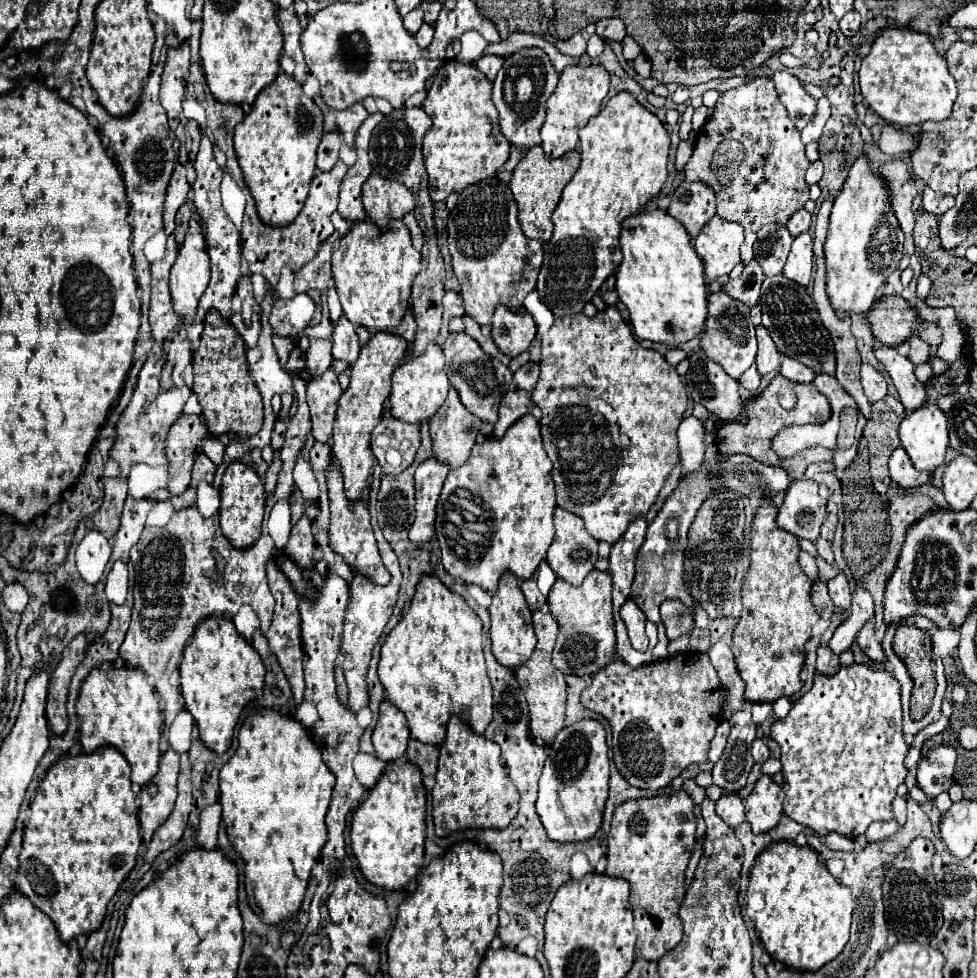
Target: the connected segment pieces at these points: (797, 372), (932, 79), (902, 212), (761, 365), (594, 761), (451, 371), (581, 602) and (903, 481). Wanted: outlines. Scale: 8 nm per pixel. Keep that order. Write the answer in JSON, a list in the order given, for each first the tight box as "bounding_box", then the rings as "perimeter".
[{"bounding_box":[781,357,817,383],"perimeter":[[[785,357],[783,365],[781,365],[781,375],[791,379],[791,381],[797,381],[797,383],[811,383],[817,373],[807,369],[807,365],[803,365],[803,363],[795,361],[795,359]]]},{"bounding_box":[859,29,957,127],"perimeter":[[[885,29],[875,39],[871,53],[861,63],[859,87],[865,105],[897,127],[947,119],[957,97],[955,79],[951,79],[947,63],[931,39],[905,29]]]},{"bounding_box":[877,159,919,255],"perimeter":[[[895,159],[895,161],[889,161],[889,163],[881,165],[877,169],[877,173],[889,187],[889,201],[891,201],[893,213],[899,221],[899,227],[905,233],[904,252],[913,255],[915,253],[913,239],[915,217],[913,217],[913,211],[911,211],[911,203],[913,203],[915,195],[919,193],[917,185],[915,185],[915,179],[913,179],[907,163],[901,161],[901,159]]]},{"bounding_box":[755,327,779,377],"perimeter":[[[757,327],[757,343],[759,343],[759,351],[757,351],[755,365],[757,365],[759,375],[765,377],[767,373],[779,367],[779,351],[775,343],[771,341],[769,331],[765,327]]]},{"bounding_box":[537,721,609,843],"perimeter":[[[579,721],[561,729],[549,747],[549,757],[545,761],[541,779],[539,779],[539,799],[537,799],[537,815],[549,835],[551,841],[557,843],[575,843],[591,839],[603,821],[603,809],[609,791],[609,757],[607,757],[607,741],[605,729],[599,721]]]},{"bounding_box":[443,333,513,423],"perimeter":[[[449,333],[445,345],[443,345],[443,355],[445,355],[445,365],[447,365],[447,377],[451,385],[457,389],[461,403],[471,411],[475,417],[487,423],[497,421],[497,409],[507,393],[507,387],[513,379],[513,373],[505,363],[501,363],[497,357],[491,357],[483,353],[479,343],[469,337],[467,333]]]},{"bounding_box":[549,569,615,675],"perimeter":[[[593,569],[581,587],[573,587],[557,579],[549,599],[549,611],[559,625],[557,645],[553,651],[553,665],[563,675],[595,675],[615,659],[615,623],[611,615],[611,575]]]},{"bounding_box":[889,447,931,489],"perimeter":[[[897,447],[889,459],[889,471],[891,471],[891,479],[903,487],[903,489],[915,489],[921,487],[925,483],[931,481],[931,471],[917,471],[909,459],[909,455]]]}]

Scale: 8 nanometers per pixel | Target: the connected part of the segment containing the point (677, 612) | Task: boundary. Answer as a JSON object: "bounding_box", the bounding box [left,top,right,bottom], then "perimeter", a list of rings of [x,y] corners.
{"bounding_box":[661,599,693,639],"perimeter":[[[667,599],[661,603],[661,621],[665,625],[665,633],[669,639],[677,639],[679,635],[687,633],[693,629],[693,615],[689,609],[677,601],[677,599]]]}

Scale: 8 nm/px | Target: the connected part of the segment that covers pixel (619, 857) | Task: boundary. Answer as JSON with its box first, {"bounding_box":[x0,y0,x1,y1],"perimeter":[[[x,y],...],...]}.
{"bounding_box":[605,789,695,961],"perimeter":[[[681,789],[673,795],[627,801],[615,809],[611,821],[605,875],[627,879],[631,885],[629,903],[639,935],[637,949],[647,961],[659,961],[683,937],[679,907],[685,897],[685,871],[695,845],[693,807],[693,799]]]}

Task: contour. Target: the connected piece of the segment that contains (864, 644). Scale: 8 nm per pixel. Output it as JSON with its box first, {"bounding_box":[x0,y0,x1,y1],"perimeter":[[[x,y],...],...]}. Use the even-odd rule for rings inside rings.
{"bounding_box":[857,617,885,661],"perimeter":[[[869,617],[869,621],[861,627],[859,635],[857,635],[857,643],[863,649],[863,653],[873,659],[873,661],[883,661],[885,653],[881,649],[881,643],[877,641],[877,637],[873,635],[873,627],[875,627],[875,617]]]}

